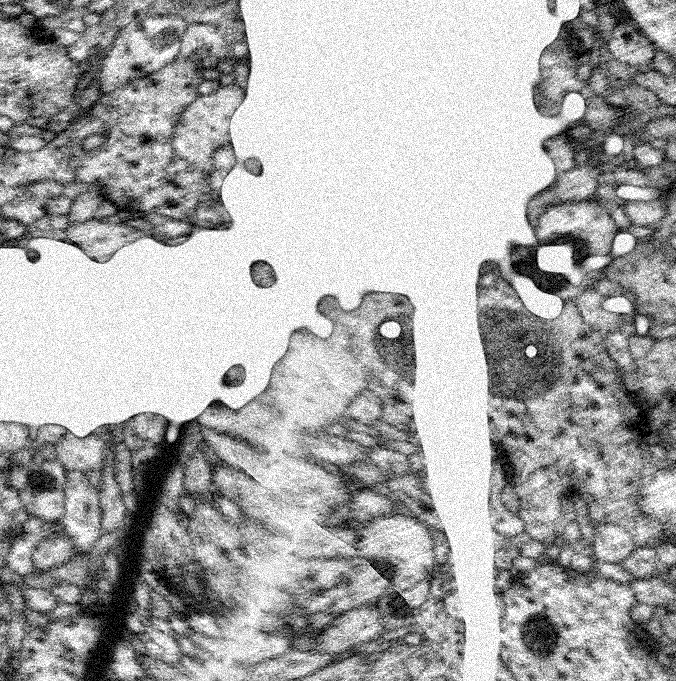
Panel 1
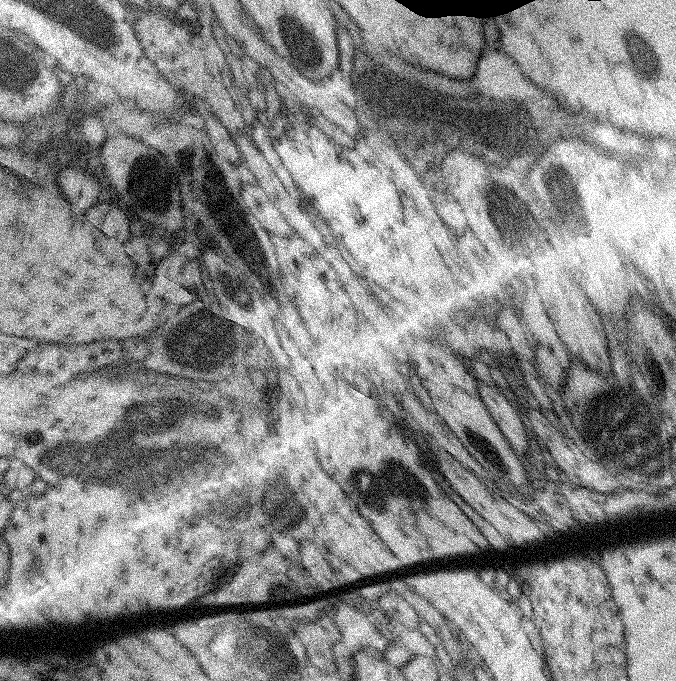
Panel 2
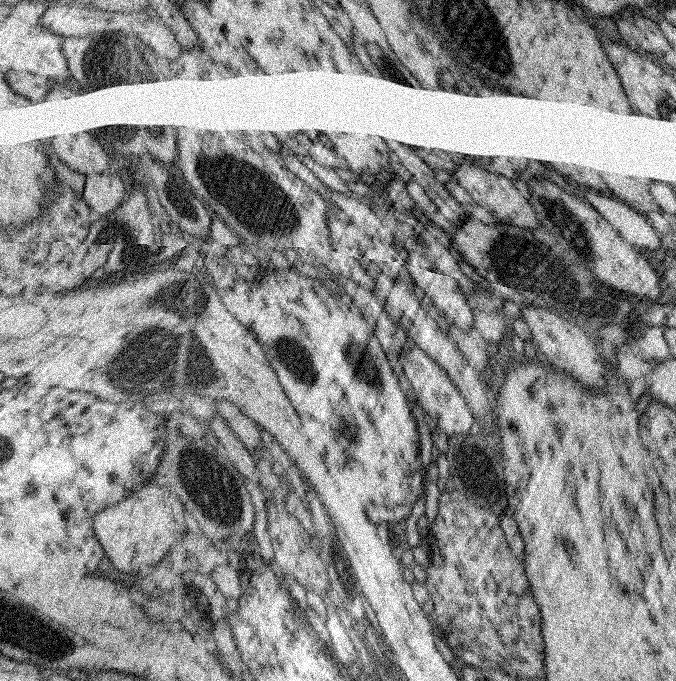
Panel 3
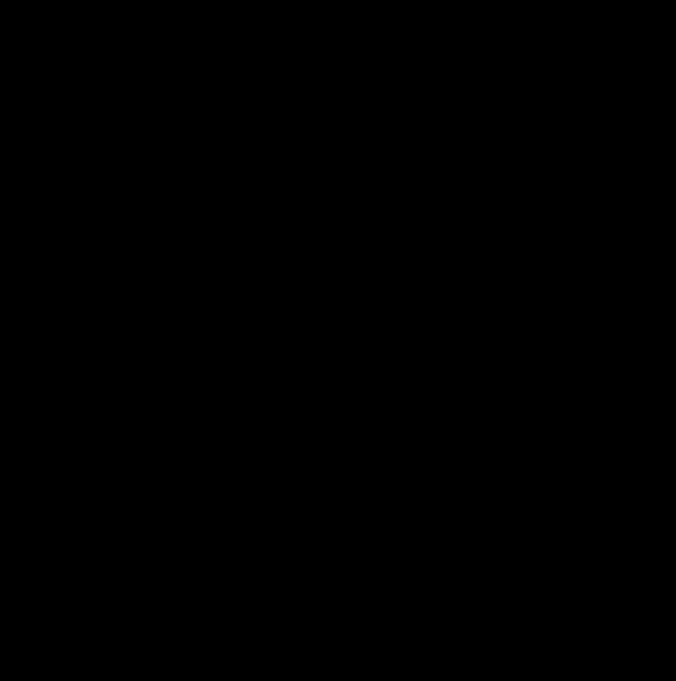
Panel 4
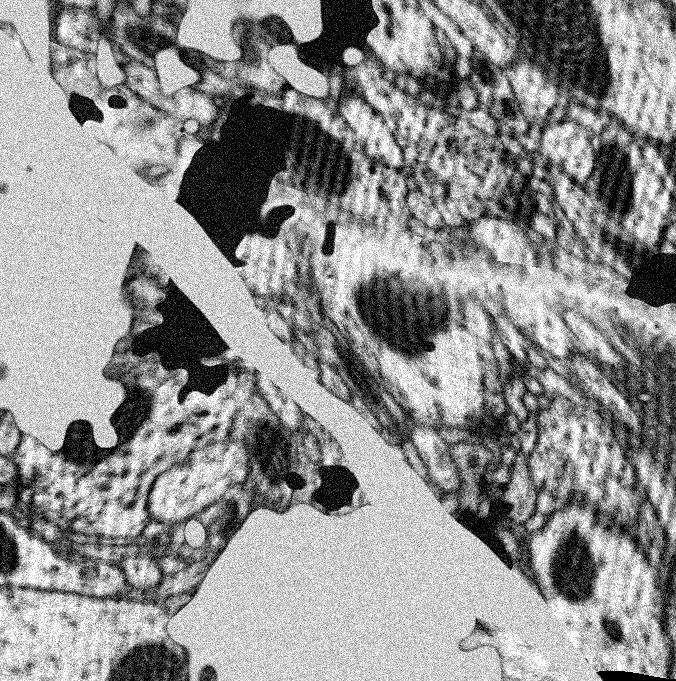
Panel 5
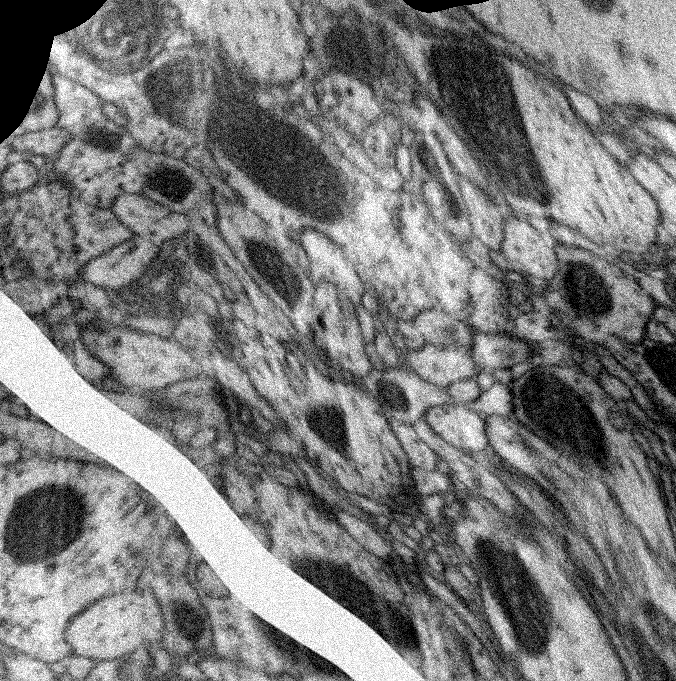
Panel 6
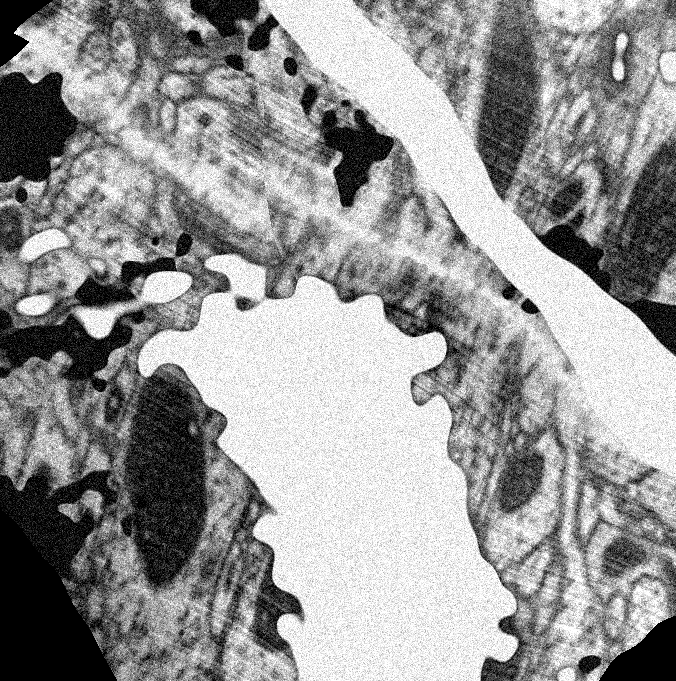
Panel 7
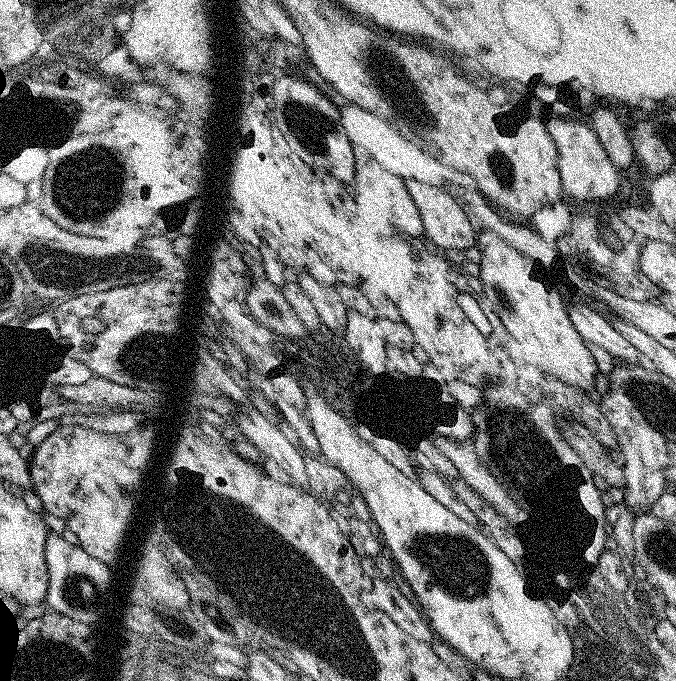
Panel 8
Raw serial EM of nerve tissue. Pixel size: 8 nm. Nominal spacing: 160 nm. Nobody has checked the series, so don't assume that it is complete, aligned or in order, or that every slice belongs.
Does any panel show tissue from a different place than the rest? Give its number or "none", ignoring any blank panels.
1

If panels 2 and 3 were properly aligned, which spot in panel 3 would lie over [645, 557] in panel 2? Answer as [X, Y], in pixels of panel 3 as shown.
[568, 535]

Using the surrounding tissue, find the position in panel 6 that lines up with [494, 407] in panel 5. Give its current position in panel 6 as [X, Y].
[409, 503]

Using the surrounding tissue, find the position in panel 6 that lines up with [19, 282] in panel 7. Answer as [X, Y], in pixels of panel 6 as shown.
[23, 657]

